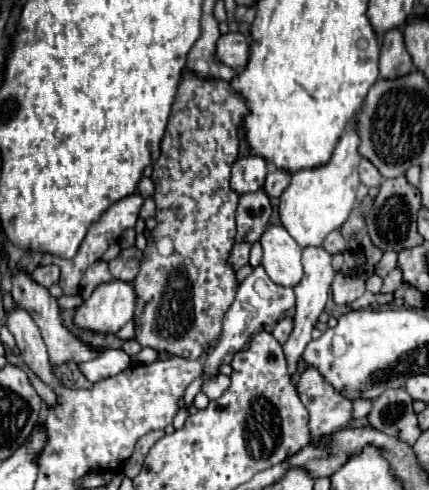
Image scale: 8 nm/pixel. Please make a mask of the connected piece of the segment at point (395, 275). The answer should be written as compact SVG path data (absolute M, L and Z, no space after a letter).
M394 269L386 279L384 279L384 283L382 283L382 289L380 289L380 293L382 295L386 295L386 293L392 293L398 285L402 283L402 273L398 271L398 269Z

